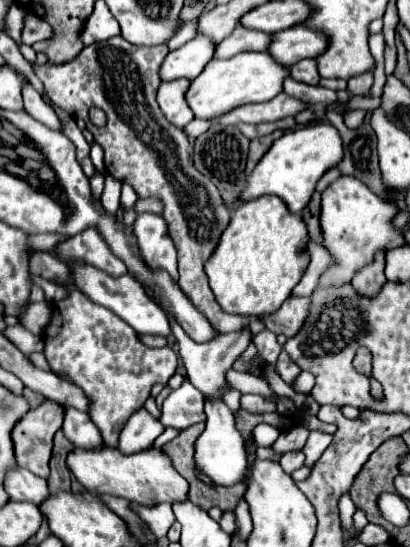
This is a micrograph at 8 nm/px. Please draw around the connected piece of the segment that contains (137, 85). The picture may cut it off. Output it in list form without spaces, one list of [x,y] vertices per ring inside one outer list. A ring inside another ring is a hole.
[[[115,36],[111,40],[85,46],[83,52],[67,64],[33,64],[33,68],[51,102],[69,116],[85,120],[89,132],[95,136],[95,142],[105,152],[107,172],[113,178],[131,184],[139,198],[157,198],[163,202],[161,216],[167,222],[169,236],[173,238],[179,254],[181,292],[203,316],[207,316],[217,334],[239,332],[249,326],[251,316],[223,312],[207,284],[203,268],[215,252],[219,238],[229,224],[231,212],[225,208],[215,184],[195,170],[191,160],[193,146],[189,144],[183,128],[169,124],[155,100],[161,84],[159,68],[167,54],[167,46],[143,48]],[[91,106],[97,106],[107,114],[107,124],[103,128],[95,128],[89,122],[87,112]]]

